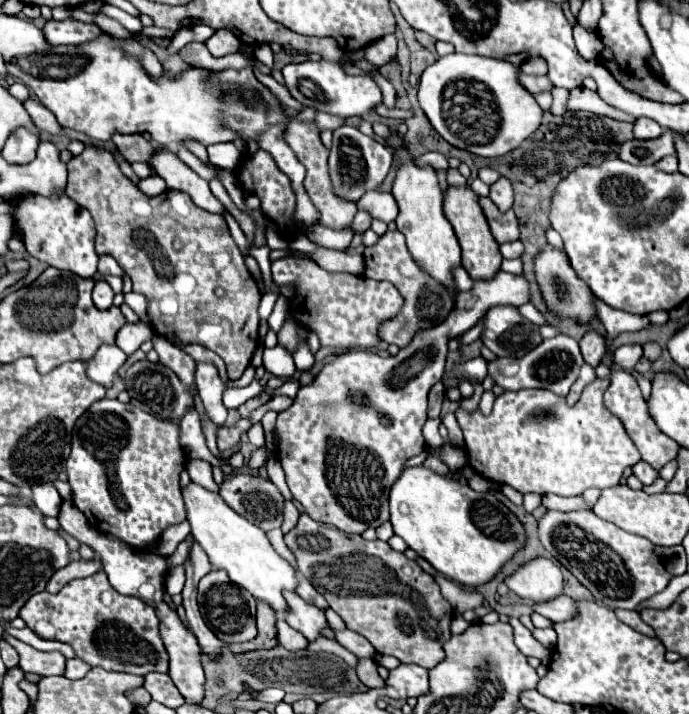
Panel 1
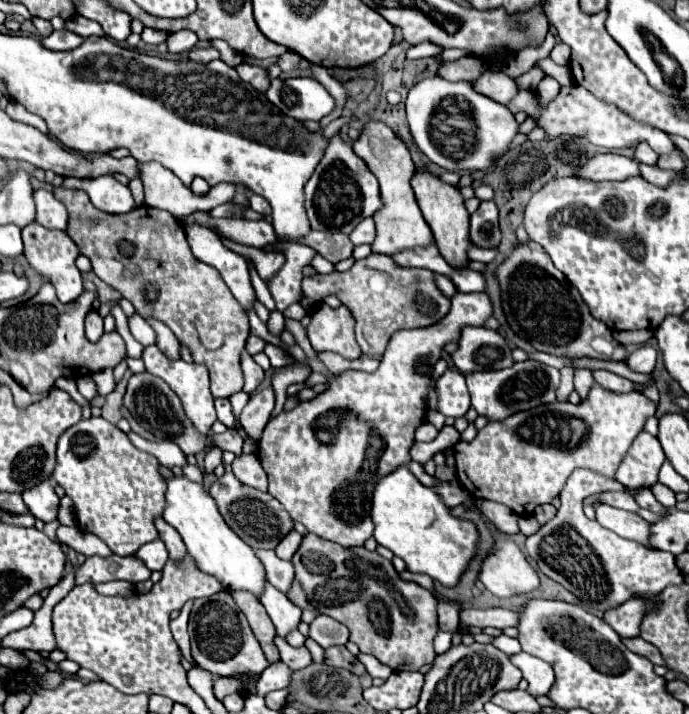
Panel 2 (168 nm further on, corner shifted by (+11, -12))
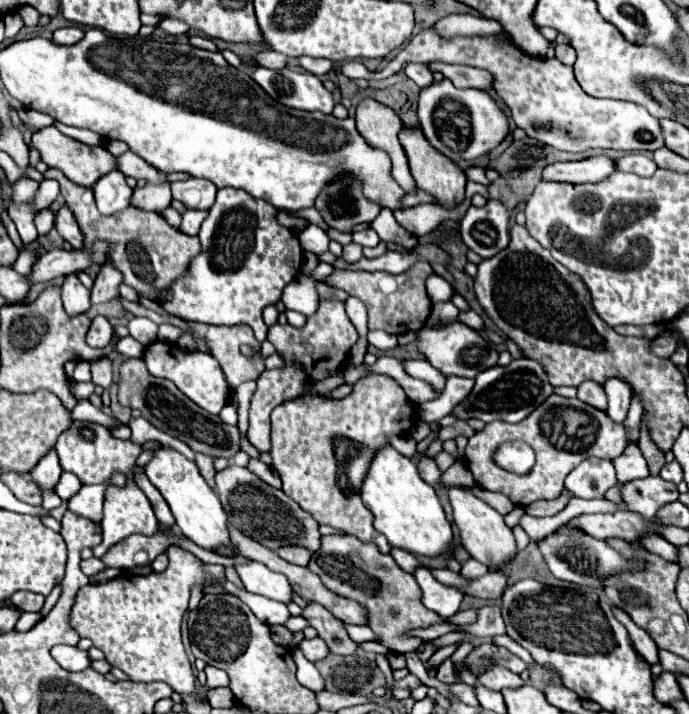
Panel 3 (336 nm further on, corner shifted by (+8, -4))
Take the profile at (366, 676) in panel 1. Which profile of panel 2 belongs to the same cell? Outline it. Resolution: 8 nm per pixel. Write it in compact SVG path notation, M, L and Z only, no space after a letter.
M333 646L325 650L325 664L329 666L337 666L337 668L345 668L355 676L363 676L365 674L365 666L345 648L345 646Z

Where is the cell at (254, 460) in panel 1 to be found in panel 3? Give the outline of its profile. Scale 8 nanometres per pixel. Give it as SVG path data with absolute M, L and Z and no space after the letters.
M252 458L250 460L250 466L248 466L258 478L262 478L266 484L270 484L270 486L274 486L274 488L282 488L282 482L280 482L280 476L278 476L278 472L274 470L274 468L270 468L270 466L266 466L262 460L256 460L256 458Z

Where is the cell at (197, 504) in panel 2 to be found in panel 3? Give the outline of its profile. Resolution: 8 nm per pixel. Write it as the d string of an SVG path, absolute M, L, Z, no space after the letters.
M160 446L158 450L154 450L150 462L144 466L144 472L146 472L148 480L160 490L160 494L168 502L168 506L174 514L176 526L180 528L180 532L186 538L190 538L194 544L198 544L204 550L214 550L214 546L222 546L222 544L230 542L228 526L226 526L228 518L222 510L222 504L220 504L216 492L200 476L194 462L190 462L186 456L182 456L174 448Z

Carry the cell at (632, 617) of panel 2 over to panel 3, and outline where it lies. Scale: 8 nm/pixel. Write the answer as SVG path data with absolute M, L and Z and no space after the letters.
M614 608L614 616L616 616L618 622L624 624L624 628L628 630L630 640L632 640L634 648L638 650L638 654L640 654L650 666L658 664L658 662L660 662L660 660L658 660L658 648L656 648L654 640L650 638L650 634L648 634L646 630L642 630L639 626L636 626L636 624L632 622L632 618L630 618L628 614L624 614L622 610L616 610L616 608Z

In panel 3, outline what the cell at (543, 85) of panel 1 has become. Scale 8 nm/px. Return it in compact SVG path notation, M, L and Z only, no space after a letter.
M432 62L428 66L432 72L440 72L444 78L448 78L456 88L476 88L492 94L492 76L488 76L488 72L480 68L456 66L456 64L444 64L444 62Z

